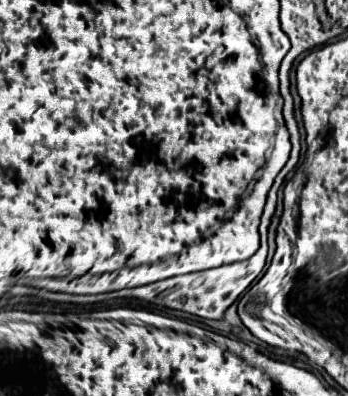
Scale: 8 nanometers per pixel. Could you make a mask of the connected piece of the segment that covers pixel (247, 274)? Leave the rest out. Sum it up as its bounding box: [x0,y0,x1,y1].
[119,162,295,320]

